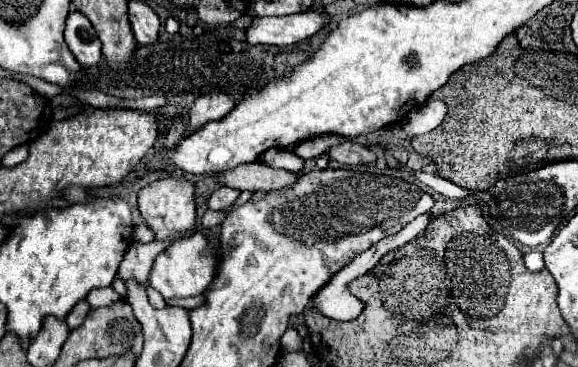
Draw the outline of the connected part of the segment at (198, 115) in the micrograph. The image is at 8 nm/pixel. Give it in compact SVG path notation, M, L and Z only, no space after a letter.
M209 93L195 99L191 111L189 111L189 125L193 129L203 127L209 121L221 121L225 115L231 113L235 105L231 103L229 95L221 93Z

